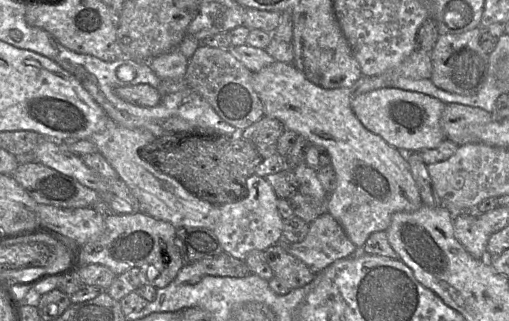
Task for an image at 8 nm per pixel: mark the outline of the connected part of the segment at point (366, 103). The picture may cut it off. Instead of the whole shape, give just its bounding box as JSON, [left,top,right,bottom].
[351,88,445,152]

